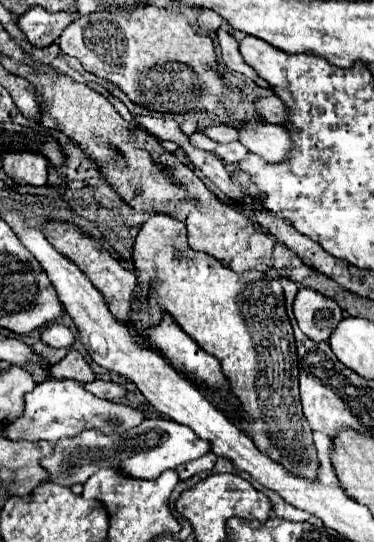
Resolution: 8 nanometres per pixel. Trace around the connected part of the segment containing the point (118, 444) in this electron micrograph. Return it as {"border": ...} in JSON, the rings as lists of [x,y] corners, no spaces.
{"border":[[[146,418],[134,432],[126,432],[126,436],[82,432],[82,436],[74,436],[74,440],[62,440],[62,444],[54,446],[50,458],[42,458],[42,466],[48,470],[52,482],[72,486],[76,482],[84,484],[90,474],[106,466],[116,466],[134,478],[158,478],[164,470],[200,458],[206,452],[210,452],[210,442],[198,438],[188,426],[168,418]]]}

